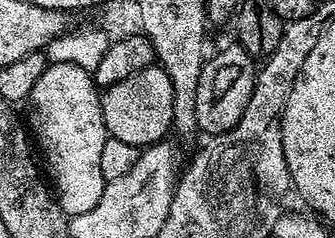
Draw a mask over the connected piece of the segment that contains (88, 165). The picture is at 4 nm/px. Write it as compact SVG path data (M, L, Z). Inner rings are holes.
M71 64L48 65L45 73L37 77L37 85L33 85L29 106L35 139L43 150L46 174L60 212L67 217L89 213L101 201L105 186L99 168L101 149L109 138L103 123L101 97L92 76Z

